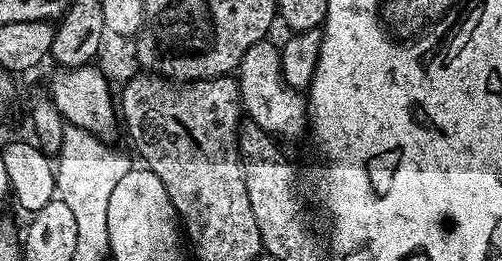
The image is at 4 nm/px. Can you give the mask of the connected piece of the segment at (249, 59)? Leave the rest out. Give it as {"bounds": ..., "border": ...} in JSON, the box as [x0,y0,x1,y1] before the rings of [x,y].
{"bounds":[237,38,309,140],"border":[[[270,38],[257,41],[257,45],[249,45],[245,57],[241,57],[237,68],[241,107],[250,122],[261,125],[270,135],[280,140],[299,139],[309,127],[307,100],[298,90],[288,88],[281,73],[280,48],[271,42]]]}

